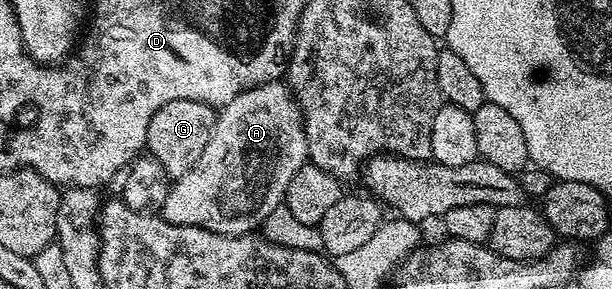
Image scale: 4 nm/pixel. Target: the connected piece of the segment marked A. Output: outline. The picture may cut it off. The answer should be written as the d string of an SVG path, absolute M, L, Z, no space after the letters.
M276 80L257 85L220 106L203 155L187 175L170 184L160 216L176 225L194 225L232 237L252 234L282 205L295 171L307 164L308 156L305 123L288 84Z

